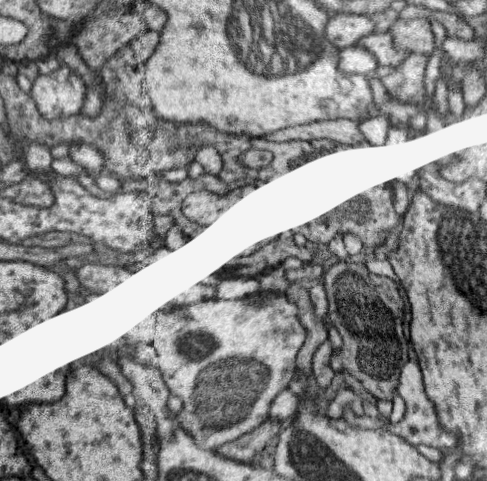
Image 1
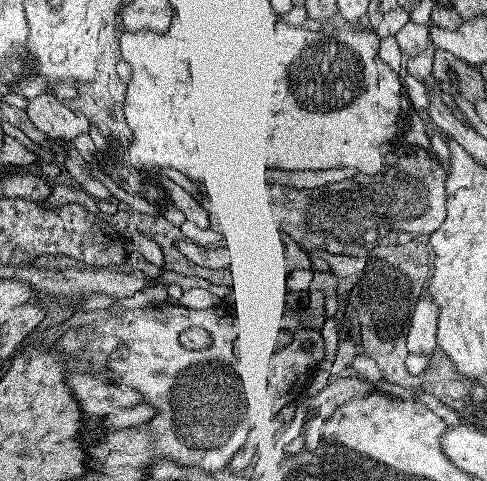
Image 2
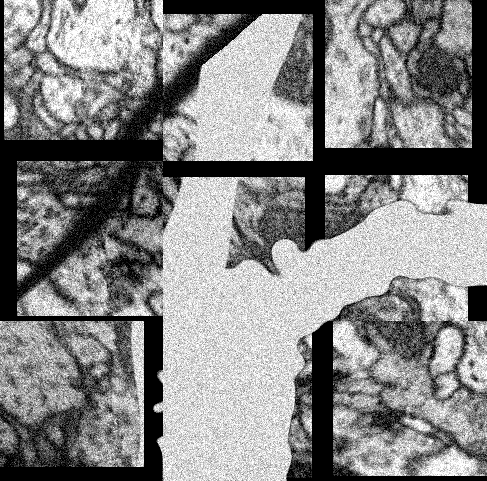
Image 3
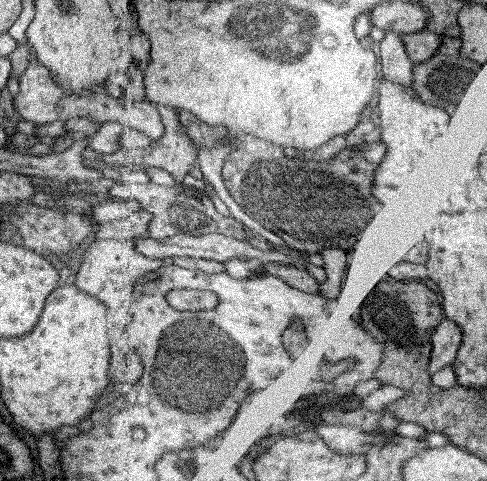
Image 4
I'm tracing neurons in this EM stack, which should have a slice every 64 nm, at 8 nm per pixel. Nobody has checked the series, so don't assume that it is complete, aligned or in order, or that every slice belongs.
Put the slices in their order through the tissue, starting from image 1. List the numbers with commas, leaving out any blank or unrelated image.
1, 2, 3, 4

